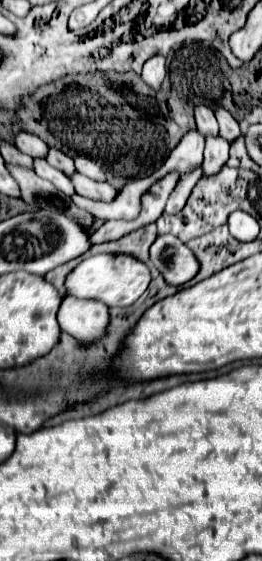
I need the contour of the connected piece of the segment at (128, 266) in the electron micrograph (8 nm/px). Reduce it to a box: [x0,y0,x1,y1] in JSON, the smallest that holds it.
[67,255,151,307]

